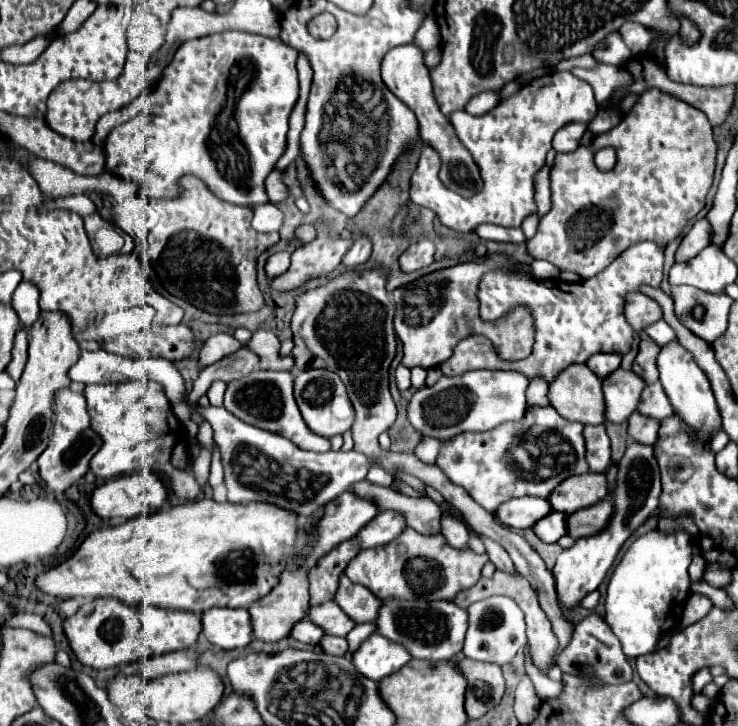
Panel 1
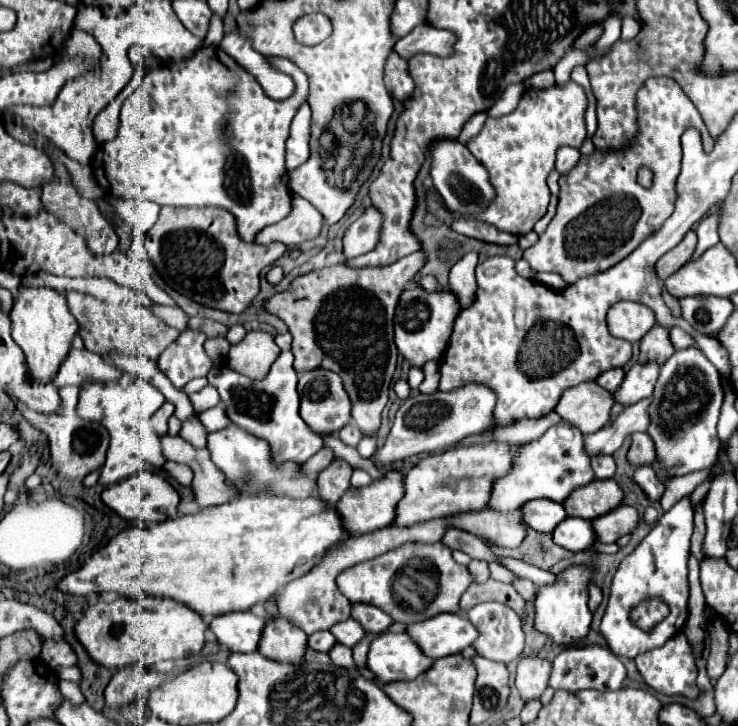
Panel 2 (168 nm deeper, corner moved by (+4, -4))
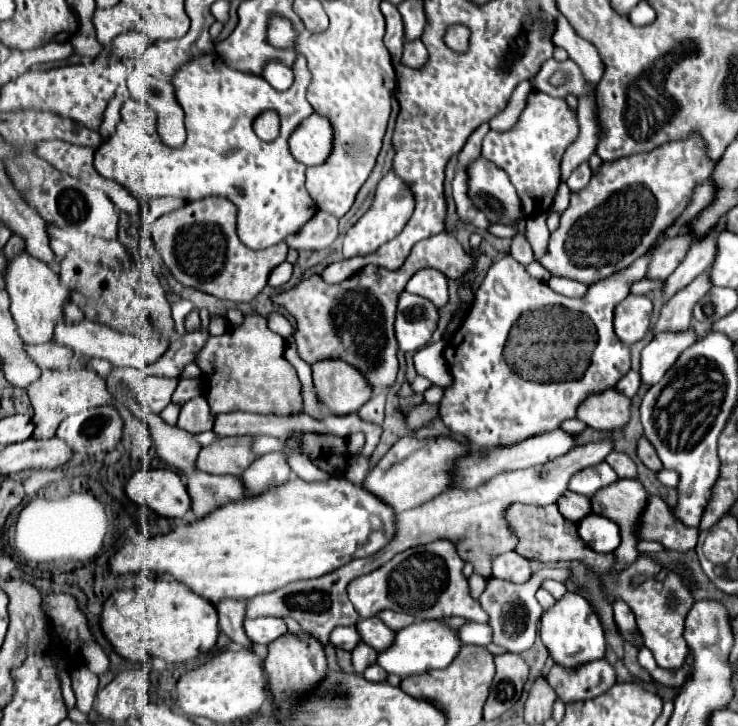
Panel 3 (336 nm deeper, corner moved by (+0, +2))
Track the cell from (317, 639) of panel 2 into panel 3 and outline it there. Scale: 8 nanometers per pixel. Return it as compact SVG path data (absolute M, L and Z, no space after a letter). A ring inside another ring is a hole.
M355 626L335 628L331 632L331 642L333 642L333 646L337 646L341 650L351 650L351 648L355 648L355 644L361 642L361 636L359 636L359 632L357 632Z

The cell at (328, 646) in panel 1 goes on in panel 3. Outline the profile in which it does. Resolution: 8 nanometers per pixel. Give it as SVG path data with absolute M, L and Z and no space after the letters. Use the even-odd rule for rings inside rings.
M365 642L357 644L357 648L353 650L353 666L355 666L357 674L363 674L367 666L375 664L375 660L377 660L377 654L379 654L379 652L377 652L375 648L367 646Z

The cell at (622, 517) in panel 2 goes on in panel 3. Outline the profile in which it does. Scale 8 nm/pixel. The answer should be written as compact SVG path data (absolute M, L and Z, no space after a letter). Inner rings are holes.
M651 496L649 504L641 516L639 536L643 540L661 542L667 550L687 552L697 546L699 530L689 528L673 516L673 510L659 496Z

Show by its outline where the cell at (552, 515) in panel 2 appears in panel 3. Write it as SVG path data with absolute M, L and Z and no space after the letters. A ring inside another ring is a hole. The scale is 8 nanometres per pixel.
M565 492L557 500L557 504L559 504L559 512L571 522L579 522L579 520L583 520L583 516L591 514L591 500L583 494Z

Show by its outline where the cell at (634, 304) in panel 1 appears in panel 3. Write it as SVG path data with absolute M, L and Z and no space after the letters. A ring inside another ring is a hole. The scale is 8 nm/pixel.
M629 294L617 308L615 308L615 334L619 340L627 346L635 344L645 336L649 330L649 318L651 318L651 300L647 296L635 296Z

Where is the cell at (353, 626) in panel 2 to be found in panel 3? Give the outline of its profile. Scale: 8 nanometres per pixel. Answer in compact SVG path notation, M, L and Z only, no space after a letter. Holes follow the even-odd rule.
M377 616L365 618L357 622L357 630L361 634L361 640L369 646L373 646L377 652L383 652L391 646L391 640L395 640L395 632L387 628Z

